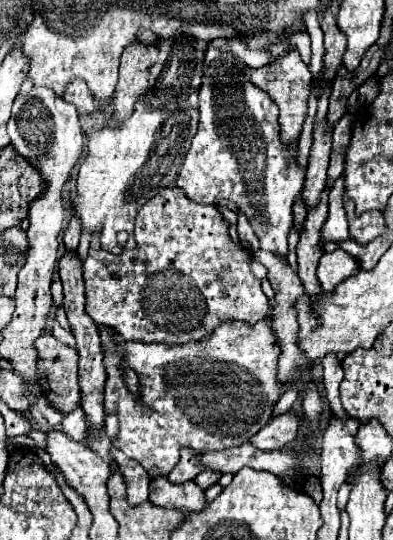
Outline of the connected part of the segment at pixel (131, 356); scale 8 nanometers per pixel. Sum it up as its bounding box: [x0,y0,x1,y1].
[101,318,281,474]

